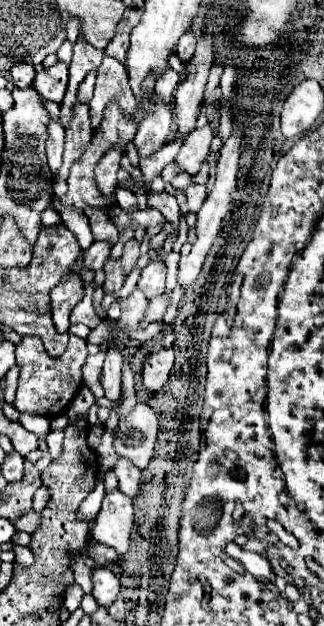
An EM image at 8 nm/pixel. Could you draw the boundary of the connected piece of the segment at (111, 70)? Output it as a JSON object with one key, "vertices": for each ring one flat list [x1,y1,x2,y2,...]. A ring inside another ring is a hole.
{"vertices":[[106,55,98,69,94,97,90,101,92,129,98,129,108,103,118,103,126,117,130,117,130,113,134,113,134,107,136,107,136,99,128,85,124,65,120,65,120,61,116,61,114,57]]}

